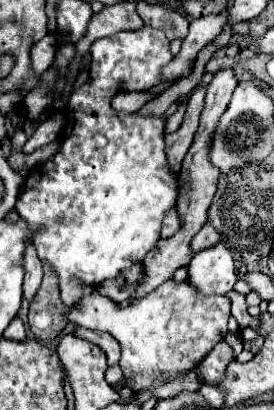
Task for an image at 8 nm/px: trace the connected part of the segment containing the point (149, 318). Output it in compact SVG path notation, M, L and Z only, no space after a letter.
M173 279L129 307L119 307L95 289L85 289L81 301L69 313L69 321L79 327L107 331L119 341L123 351L119 367L133 391L147 389L161 373L167 373L171 381L177 373L195 369L205 353L227 335L229 317L231 305L227 297L205 297L187 281L175 283Z

